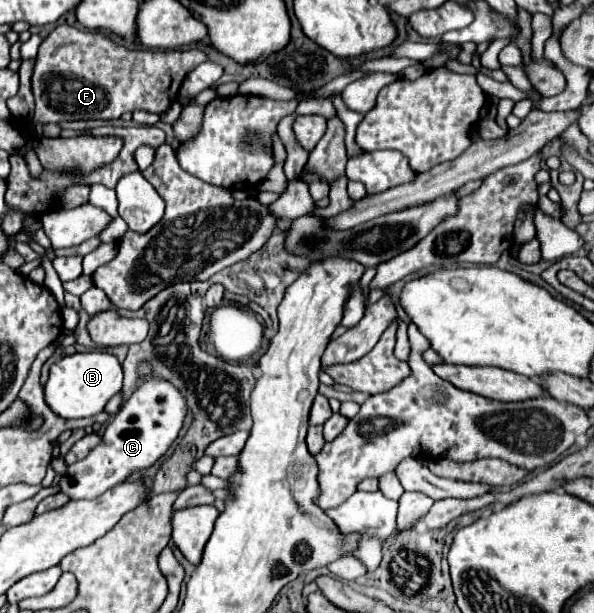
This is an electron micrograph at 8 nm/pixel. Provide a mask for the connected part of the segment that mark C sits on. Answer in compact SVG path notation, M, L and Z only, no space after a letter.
M163 379L147 381L131 395L131 399L105 429L101 447L95 447L85 459L69 465L67 473L61 475L61 493L65 493L69 499L93 499L113 485L125 481L125 477L133 471L151 467L175 441L185 415L187 407L183 395L179 395L171 383L165 383Z

